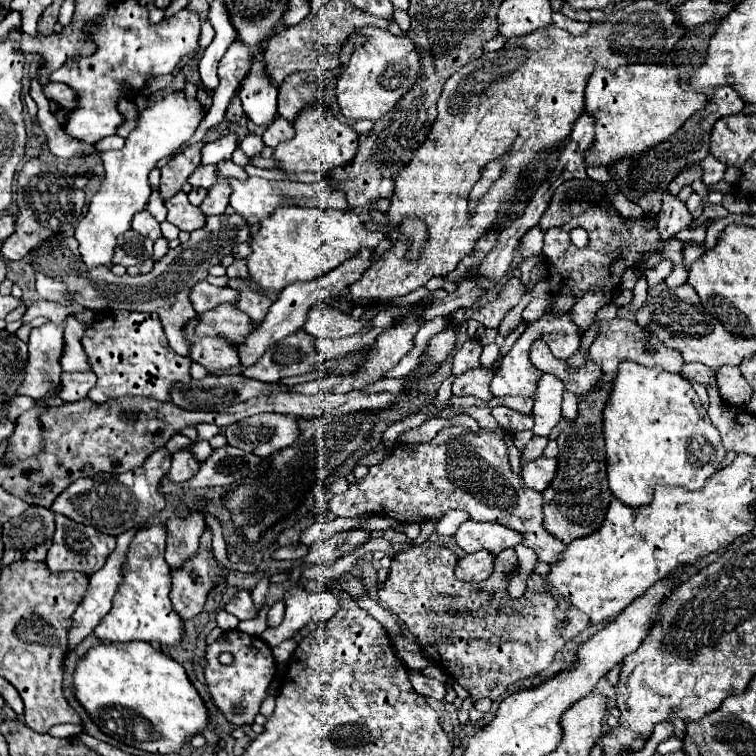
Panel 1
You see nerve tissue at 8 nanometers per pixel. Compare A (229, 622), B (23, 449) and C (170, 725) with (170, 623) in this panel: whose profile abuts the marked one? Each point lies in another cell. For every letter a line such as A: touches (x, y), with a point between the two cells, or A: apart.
A: apart
B: apart
C: touches (132, 641)

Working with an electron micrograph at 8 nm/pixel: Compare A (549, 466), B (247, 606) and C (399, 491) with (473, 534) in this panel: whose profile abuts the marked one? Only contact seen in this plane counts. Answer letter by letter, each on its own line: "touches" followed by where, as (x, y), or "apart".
A: apart
B: apart
C: touches (500, 524)

